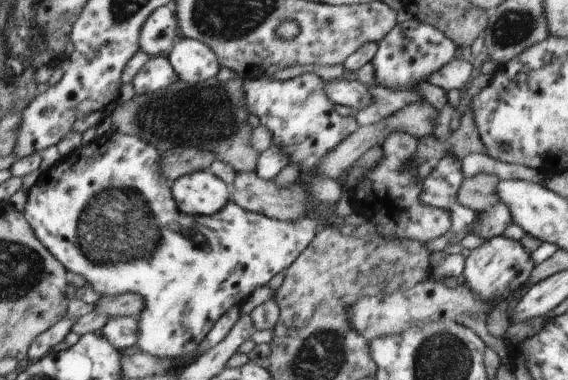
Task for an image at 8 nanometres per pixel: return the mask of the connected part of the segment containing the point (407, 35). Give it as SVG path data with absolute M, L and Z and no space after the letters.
M414 18L398 23L378 43L376 54L371 60L376 82L378 86L393 91L414 90L454 59L456 49L456 43L435 26Z

